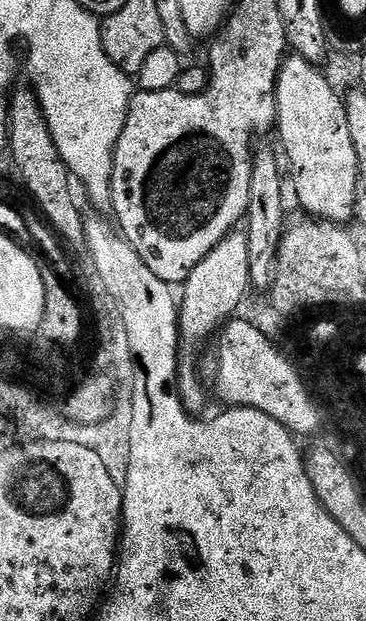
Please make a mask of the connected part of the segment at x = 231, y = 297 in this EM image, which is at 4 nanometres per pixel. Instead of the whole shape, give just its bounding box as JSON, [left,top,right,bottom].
[179,232,251,343]

